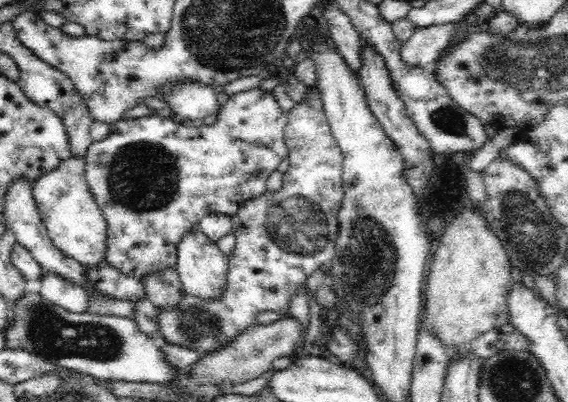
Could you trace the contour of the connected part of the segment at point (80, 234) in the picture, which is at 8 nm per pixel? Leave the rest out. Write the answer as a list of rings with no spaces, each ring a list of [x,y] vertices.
[[[70,156],[48,173],[42,173],[31,184],[39,215],[52,244],[66,257],[82,265],[105,263],[106,220],[85,180],[85,161]]]

